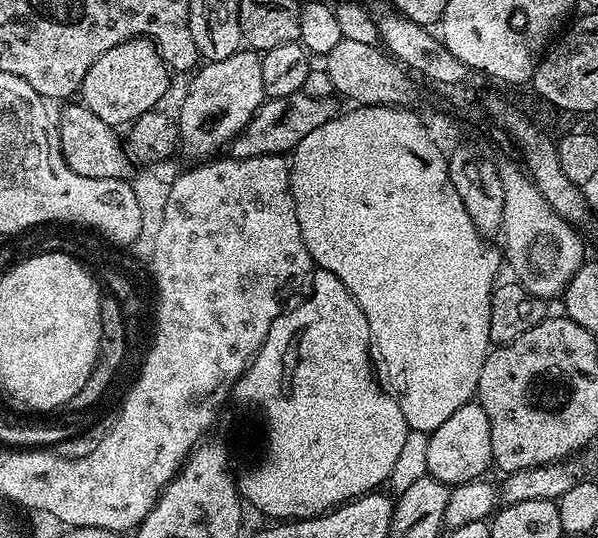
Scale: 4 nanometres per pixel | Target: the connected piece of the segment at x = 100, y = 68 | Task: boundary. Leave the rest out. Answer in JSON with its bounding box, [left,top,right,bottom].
[79,38,171,126]

